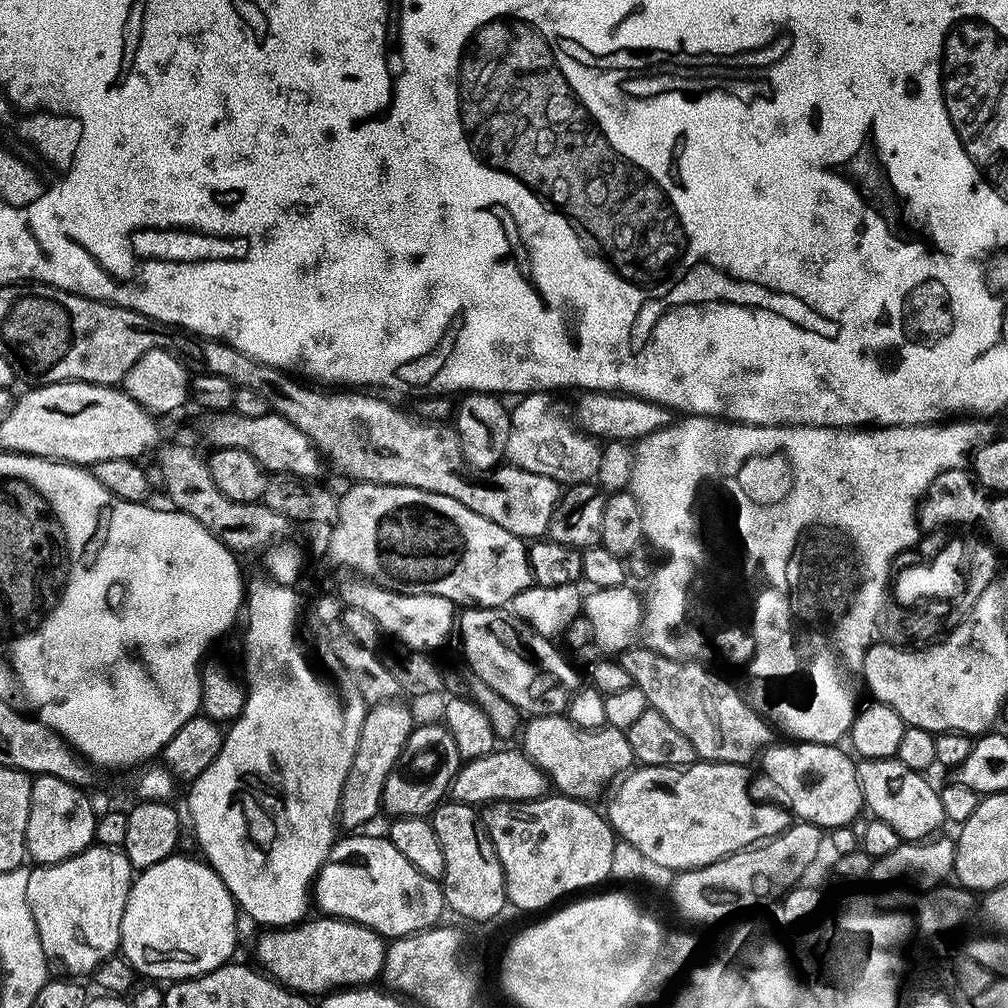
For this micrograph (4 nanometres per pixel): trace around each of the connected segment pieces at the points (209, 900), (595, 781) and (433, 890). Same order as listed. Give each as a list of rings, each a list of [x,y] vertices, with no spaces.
[[[173,854],[156,866],[141,871],[135,877],[126,912],[122,918],[120,948],[123,959],[132,963],[133,969],[152,982],[179,982],[193,980],[223,968],[236,952],[236,899],[226,890],[222,878],[207,863],[188,854]]]
[[[549,714],[529,719],[522,728],[523,740],[522,752],[528,761],[547,776],[551,787],[559,795],[568,796],[571,800],[595,801],[595,796],[604,787],[607,789],[613,782],[619,781],[636,764],[634,754],[630,750],[627,731],[609,726],[598,730],[586,730],[571,724],[564,714]]]
[[[368,834],[337,839],[332,853],[316,874],[314,904],[325,917],[348,920],[376,931],[383,938],[415,936],[441,923],[442,888],[422,874],[393,846],[391,839],[375,840]]]

